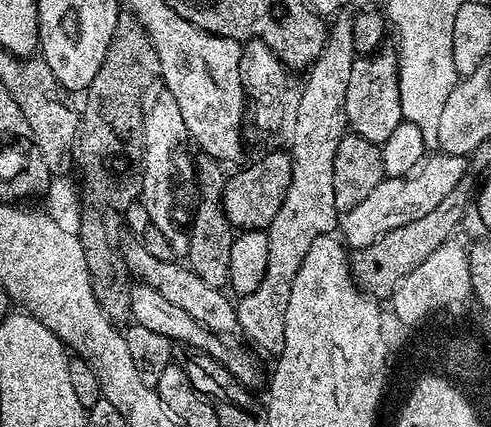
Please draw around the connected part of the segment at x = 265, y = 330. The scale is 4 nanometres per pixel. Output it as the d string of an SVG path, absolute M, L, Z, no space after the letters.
M339 19L329 26L326 45L312 62L307 72L308 80L296 103L290 146L292 176L282 207L266 228L270 241L266 277L262 277L262 285L258 285L254 293L239 296L236 303L240 331L248 334L262 350L269 351L272 357L279 356L284 350L286 305L290 305L290 289L306 253L310 253L310 245L314 245L318 237L335 232L338 227L338 212L334 205L334 153L338 153L338 141L342 141L349 130L344 108L346 89L350 85L350 69L354 69L354 61L358 57L352 40L352 19Z

